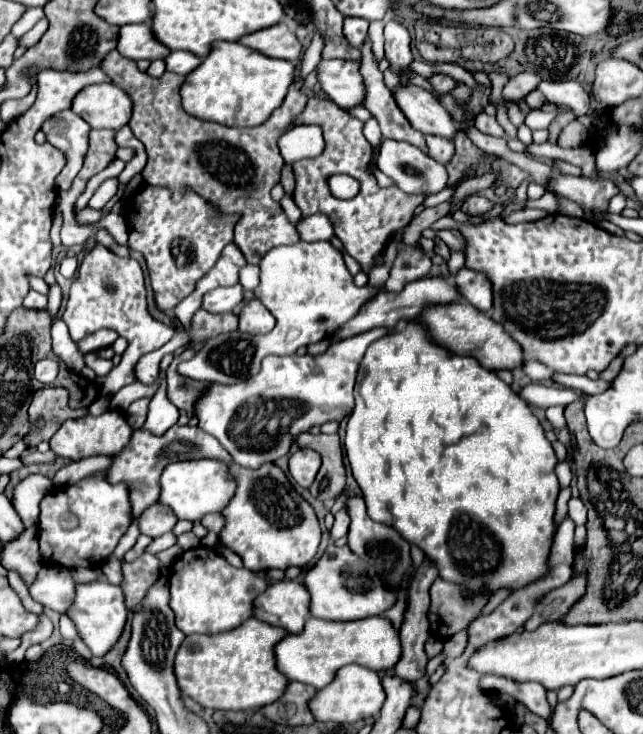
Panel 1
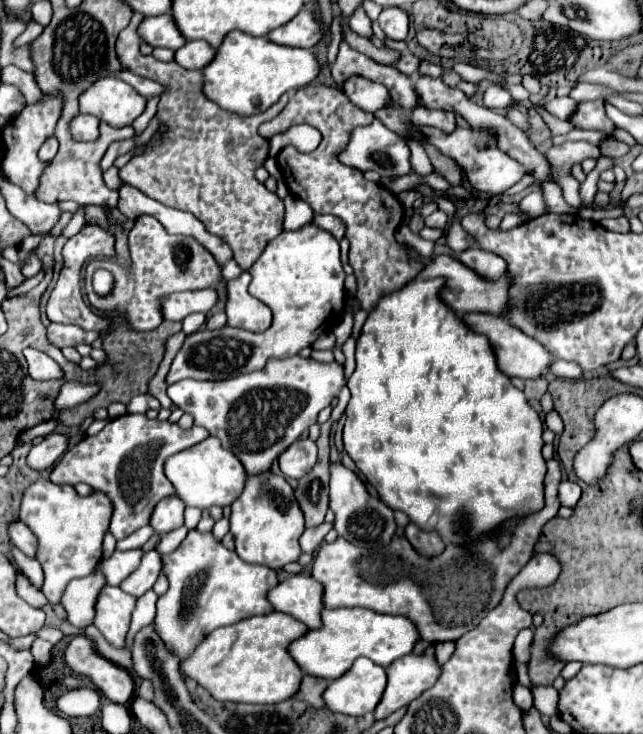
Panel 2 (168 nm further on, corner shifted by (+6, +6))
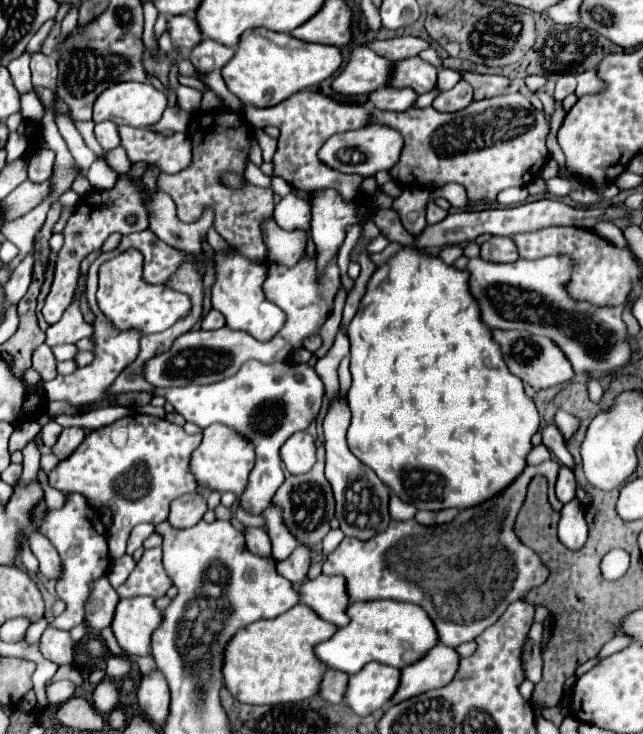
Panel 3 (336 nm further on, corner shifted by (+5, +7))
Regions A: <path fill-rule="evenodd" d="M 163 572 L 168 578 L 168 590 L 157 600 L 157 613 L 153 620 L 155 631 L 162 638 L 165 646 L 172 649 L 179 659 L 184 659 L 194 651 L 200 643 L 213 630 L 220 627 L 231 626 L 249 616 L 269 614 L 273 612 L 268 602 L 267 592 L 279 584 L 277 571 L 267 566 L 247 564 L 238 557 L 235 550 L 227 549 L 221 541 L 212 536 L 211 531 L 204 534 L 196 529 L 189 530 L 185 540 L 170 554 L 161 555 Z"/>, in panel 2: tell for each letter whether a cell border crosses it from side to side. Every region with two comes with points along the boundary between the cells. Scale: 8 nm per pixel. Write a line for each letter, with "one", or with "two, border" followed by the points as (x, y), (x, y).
A: one

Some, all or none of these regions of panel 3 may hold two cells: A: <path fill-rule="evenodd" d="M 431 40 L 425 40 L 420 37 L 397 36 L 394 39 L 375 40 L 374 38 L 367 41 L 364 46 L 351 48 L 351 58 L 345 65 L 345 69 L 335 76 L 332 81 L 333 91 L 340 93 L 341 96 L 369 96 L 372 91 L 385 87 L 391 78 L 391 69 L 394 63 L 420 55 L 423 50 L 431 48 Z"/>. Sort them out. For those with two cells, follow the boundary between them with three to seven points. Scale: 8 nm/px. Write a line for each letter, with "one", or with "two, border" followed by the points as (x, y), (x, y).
A: two, border (364, 45), (379, 55), (393, 63)

